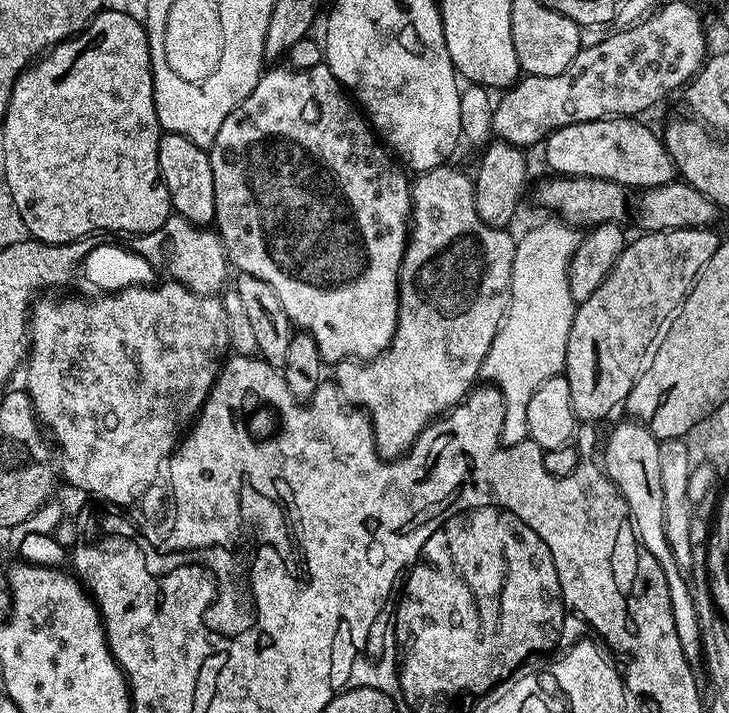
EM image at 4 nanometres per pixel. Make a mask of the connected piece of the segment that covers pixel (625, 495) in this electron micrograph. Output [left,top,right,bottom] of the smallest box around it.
[602,418,702,666]

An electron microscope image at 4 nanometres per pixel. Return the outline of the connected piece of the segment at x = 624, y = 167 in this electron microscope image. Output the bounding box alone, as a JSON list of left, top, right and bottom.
[543,116,678,189]

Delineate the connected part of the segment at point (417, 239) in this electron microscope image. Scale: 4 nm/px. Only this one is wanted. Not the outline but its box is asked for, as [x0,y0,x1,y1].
[334,166,516,460]

